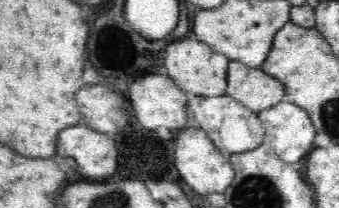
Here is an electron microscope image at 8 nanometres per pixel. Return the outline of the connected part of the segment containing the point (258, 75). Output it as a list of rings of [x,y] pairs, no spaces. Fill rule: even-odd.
[[[235,60],[228,63],[227,81],[225,94],[256,113],[287,99],[284,86],[277,78]]]

